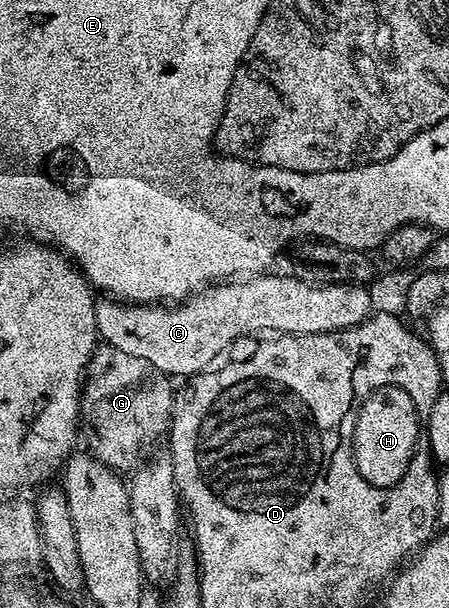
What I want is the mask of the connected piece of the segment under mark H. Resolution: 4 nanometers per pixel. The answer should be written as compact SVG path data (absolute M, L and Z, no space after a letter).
M386 384L374 388L359 407L357 422L353 426L351 453L361 478L373 486L393 486L409 470L415 449L421 444L421 413L403 388Z

